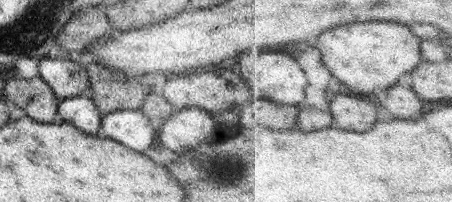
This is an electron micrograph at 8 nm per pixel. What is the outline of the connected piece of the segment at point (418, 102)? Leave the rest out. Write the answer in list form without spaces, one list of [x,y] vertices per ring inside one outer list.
[[[408,81],[397,84],[387,91],[383,106],[400,119],[418,119],[425,112],[424,99]]]

